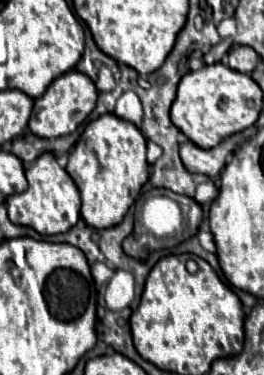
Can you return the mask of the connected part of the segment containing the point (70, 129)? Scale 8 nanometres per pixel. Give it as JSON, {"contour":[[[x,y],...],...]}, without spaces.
{"contour":[[[77,70],[65,72],[63,76],[55,78],[51,82],[47,92],[39,100],[35,100],[28,129],[33,134],[37,134],[39,138],[59,138],[59,136],[73,134],[85,122],[85,118],[93,112],[93,108],[97,104],[97,94],[99,92],[89,76],[85,76]]]}

